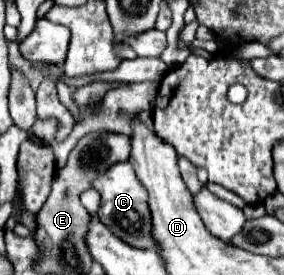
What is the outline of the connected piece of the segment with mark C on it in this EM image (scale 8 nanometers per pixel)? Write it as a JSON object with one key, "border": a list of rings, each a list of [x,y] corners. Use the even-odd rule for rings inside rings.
{"border":[[[119,162],[111,166],[97,182],[93,182],[95,190],[101,194],[101,206],[99,206],[99,220],[121,240],[135,248],[153,248],[153,242],[149,242],[149,208],[147,208],[147,194],[141,182],[137,182],[135,170],[129,162]]]}

